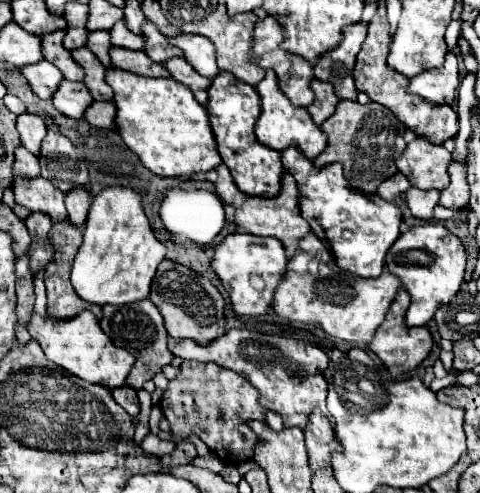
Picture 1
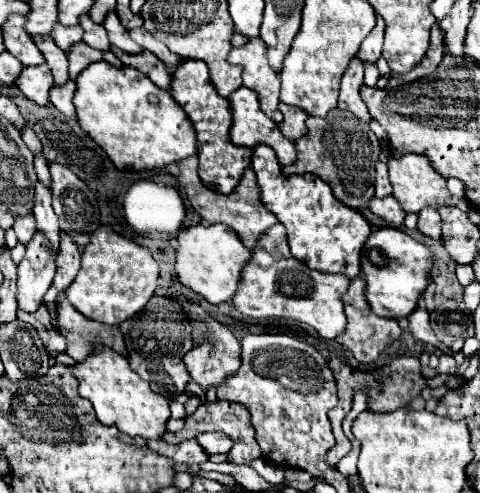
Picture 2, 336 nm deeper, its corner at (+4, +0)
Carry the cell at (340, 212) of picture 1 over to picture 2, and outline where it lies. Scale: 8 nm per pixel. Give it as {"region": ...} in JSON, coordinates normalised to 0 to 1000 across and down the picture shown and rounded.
{"region":[[[554,292],[529,300],[525,341],[554,422],[596,458],[608,519],[663,552],[717,556],[725,564],[750,560],[750,511],[763,483],[775,475],[771,450],[746,426],[700,406],[692,381],[683,381],[683,373],[663,357],[592,357],[575,308]]]}

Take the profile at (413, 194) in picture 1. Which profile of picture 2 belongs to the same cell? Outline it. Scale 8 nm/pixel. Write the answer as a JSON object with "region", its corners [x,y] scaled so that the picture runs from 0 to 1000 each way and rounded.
{"region":[[[804,398],[804,402],[775,402],[771,406],[771,426],[800,442],[804,450],[821,454],[821,458],[838,458],[846,430],[833,422],[833,410],[821,398]]]}

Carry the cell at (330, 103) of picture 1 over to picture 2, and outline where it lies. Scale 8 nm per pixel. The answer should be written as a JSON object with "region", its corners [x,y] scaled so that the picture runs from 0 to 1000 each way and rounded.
{"region":[[[592,207],[579,219],[592,231],[592,243],[579,252],[579,260],[588,264],[588,272],[596,280],[604,280],[604,284],[621,284],[625,276],[633,276],[642,231],[629,219],[613,219],[613,215],[600,215]]]}

